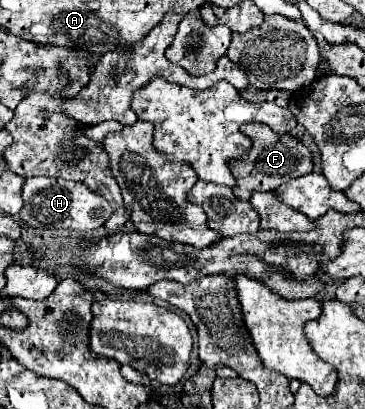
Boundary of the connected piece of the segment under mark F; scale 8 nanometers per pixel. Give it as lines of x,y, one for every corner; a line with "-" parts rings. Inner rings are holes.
245,123
243,125
243,135
247,135
253,141
253,147
249,151
245,151
241,157
231,159
229,167
233,177
239,181
239,185
243,185
243,181
247,181
251,177
251,189
249,191
273,191
279,185
287,183
289,179
301,177
311,173
313,169
313,161
311,161
311,153
309,149
295,137
291,137
289,133
285,135
277,135
271,131
271,127
263,125
263,123

